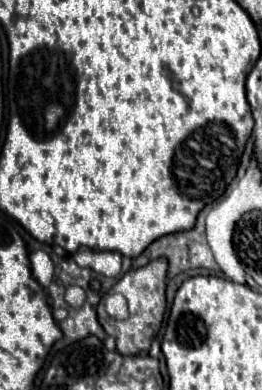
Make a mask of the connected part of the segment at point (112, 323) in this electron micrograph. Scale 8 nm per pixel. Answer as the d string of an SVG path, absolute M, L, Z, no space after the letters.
M160 257L150 261L146 267L124 273L124 277L112 287L114 293L122 293L126 297L128 319L112 319L104 311L104 303L98 305L98 321L104 327L104 331L116 339L116 347L122 355L136 355L140 351L150 349L150 343L162 325L162 317L166 311L166 271L168 271L168 261Z

